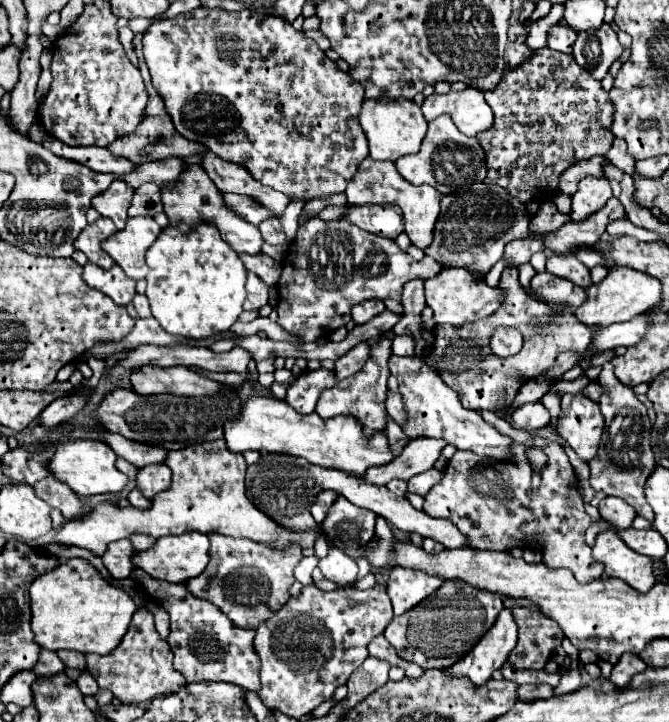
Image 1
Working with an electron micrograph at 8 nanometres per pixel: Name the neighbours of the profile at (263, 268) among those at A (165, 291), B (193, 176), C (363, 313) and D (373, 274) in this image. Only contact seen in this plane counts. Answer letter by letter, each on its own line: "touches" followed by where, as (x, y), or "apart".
A: touches (243, 263)
B: touches (250, 253)
C: apart
D: touches (280, 274)

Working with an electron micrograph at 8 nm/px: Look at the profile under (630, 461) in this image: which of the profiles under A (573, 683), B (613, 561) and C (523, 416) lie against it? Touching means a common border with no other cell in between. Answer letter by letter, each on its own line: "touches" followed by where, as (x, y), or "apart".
A: apart
B: apart
C: apart

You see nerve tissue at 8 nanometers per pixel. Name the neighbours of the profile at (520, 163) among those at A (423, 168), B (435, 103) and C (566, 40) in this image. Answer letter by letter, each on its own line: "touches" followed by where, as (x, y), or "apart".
A: touches (484, 157)
B: touches (491, 111)
C: touches (557, 50)

